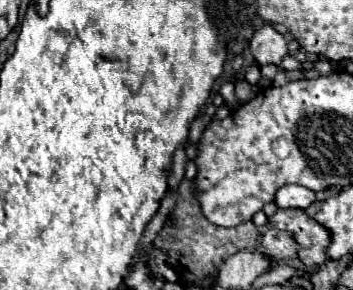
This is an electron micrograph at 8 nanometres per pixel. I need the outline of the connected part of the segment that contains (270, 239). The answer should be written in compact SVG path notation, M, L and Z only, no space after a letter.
M269 228L261 238L261 248L263 248L265 256L269 256L273 260L285 260L285 258L297 256L299 244L295 242L291 232Z

